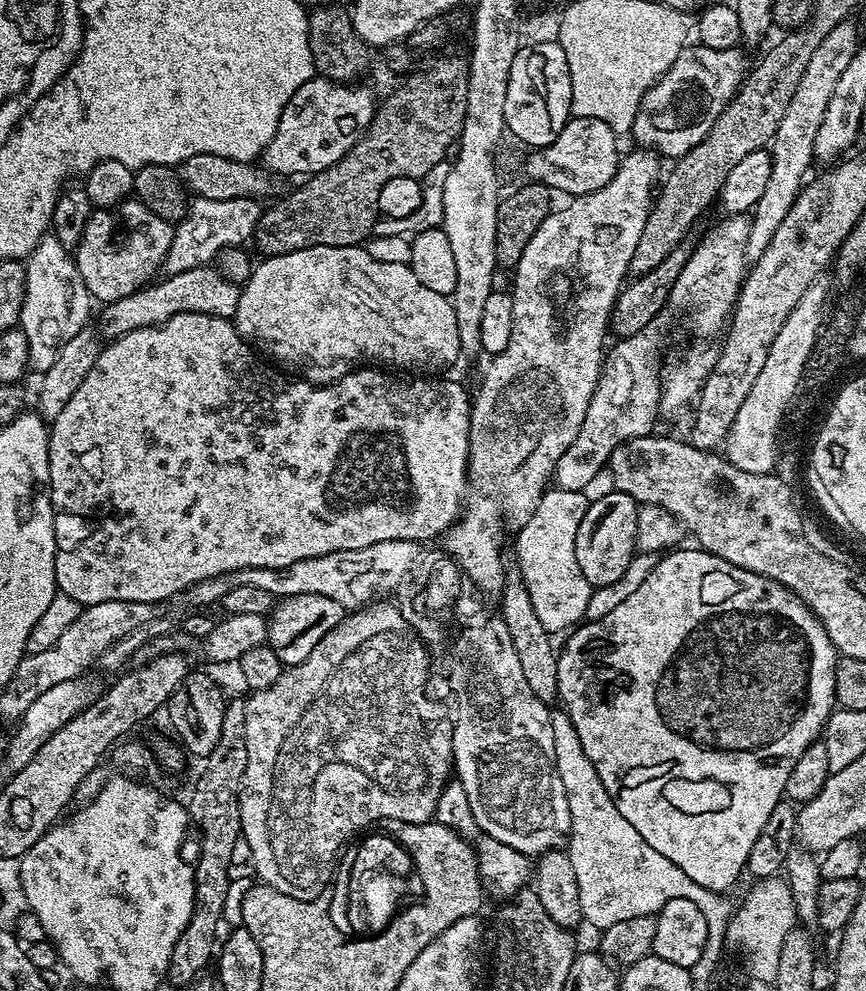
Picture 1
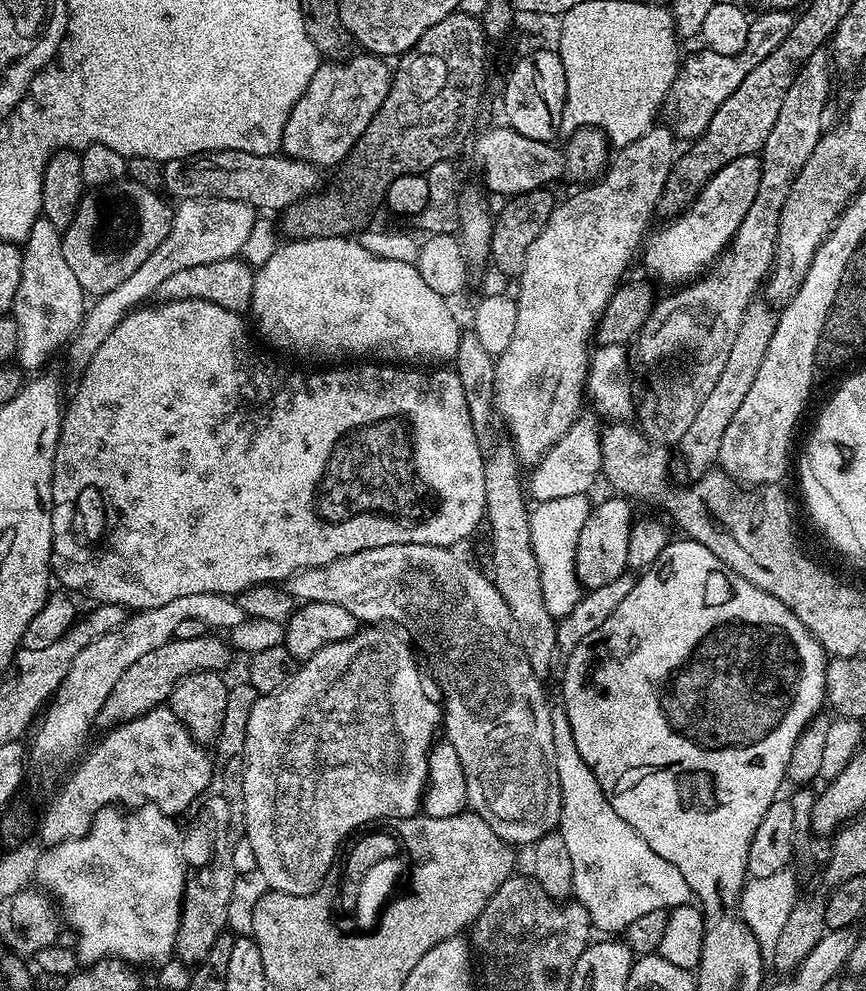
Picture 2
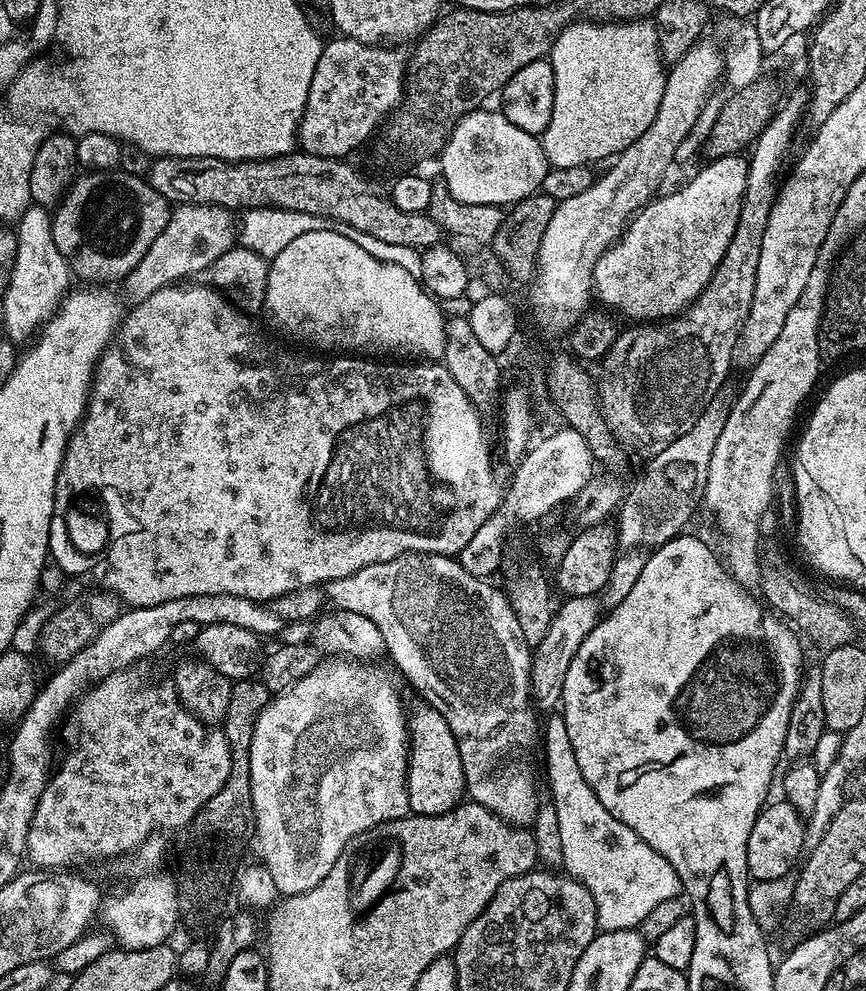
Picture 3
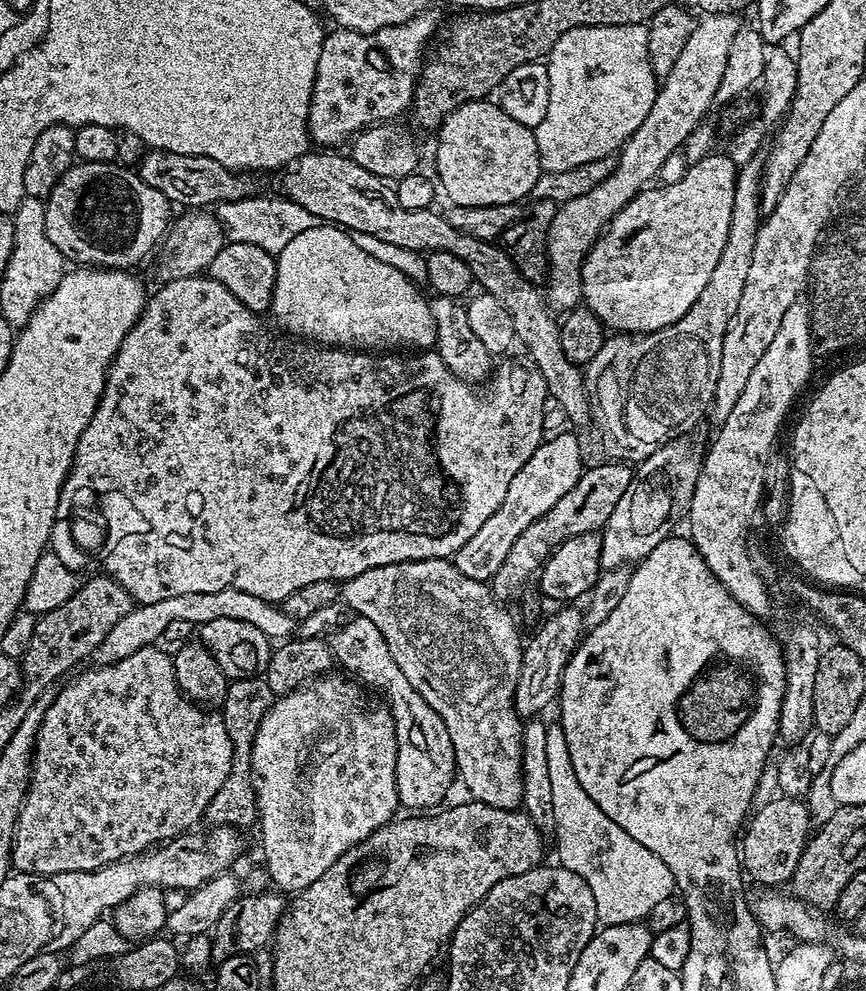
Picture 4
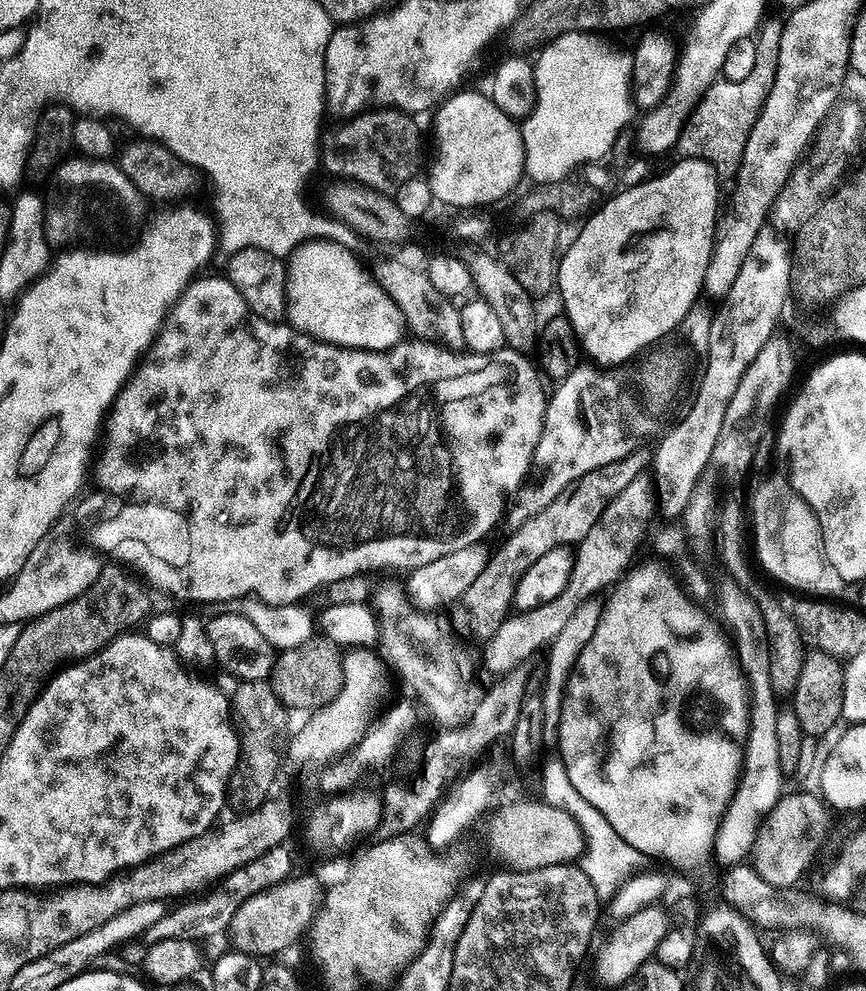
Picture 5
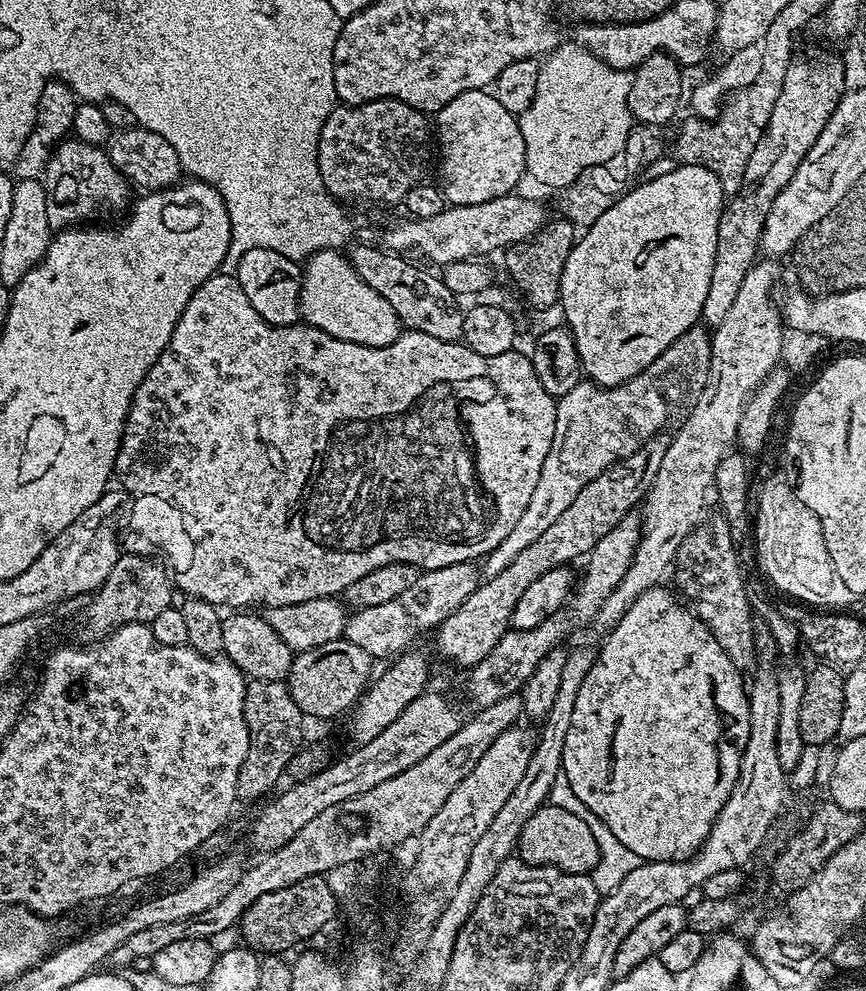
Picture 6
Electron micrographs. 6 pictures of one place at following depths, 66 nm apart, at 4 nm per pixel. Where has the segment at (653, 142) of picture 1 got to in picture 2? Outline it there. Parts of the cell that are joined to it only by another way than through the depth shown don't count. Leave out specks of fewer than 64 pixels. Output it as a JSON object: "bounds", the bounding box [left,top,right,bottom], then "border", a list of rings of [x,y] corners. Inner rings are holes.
{"bounds":[670,10,794,142],"border":[[[768,10],[765,16],[755,17],[748,34],[748,44],[736,56],[718,54],[711,50],[696,52],[688,61],[683,61],[683,71],[672,83],[670,105],[672,104],[672,121],[670,127],[681,141],[691,142],[702,135],[707,124],[714,117],[715,111],[722,106],[726,98],[741,85],[742,80],[758,62],[762,62],[790,34],[794,16],[788,10]]]}

